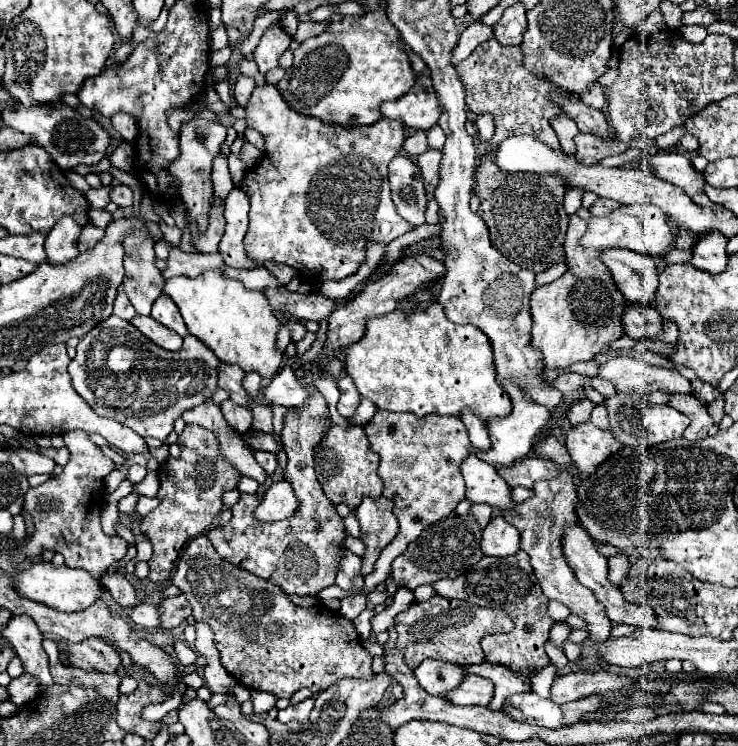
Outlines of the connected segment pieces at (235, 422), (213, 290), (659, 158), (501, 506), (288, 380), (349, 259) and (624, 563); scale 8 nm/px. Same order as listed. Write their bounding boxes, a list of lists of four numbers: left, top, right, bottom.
[[221,399,253,433],[163,269,283,379],[649,153,719,211],[463,455,517,515],[265,365,309,409],[241,85,413,281],[609,555,629,585]]

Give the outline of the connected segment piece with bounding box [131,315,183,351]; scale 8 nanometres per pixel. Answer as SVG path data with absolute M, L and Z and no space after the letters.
M137 315L133 321L131 321L145 337L149 337L155 345L167 349L167 351L179 351L181 345L183 345L183 339L173 333L171 329L163 327L161 323L157 323L153 317L143 317L143 315Z

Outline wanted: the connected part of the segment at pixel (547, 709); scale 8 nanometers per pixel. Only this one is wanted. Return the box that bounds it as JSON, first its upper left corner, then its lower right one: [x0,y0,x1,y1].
[505,693,563,729]

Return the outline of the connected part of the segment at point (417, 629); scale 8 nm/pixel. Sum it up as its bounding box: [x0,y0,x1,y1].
[395,595,513,667]

